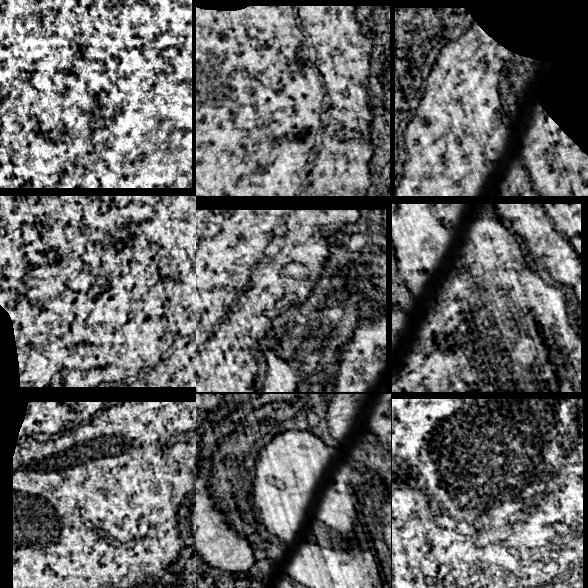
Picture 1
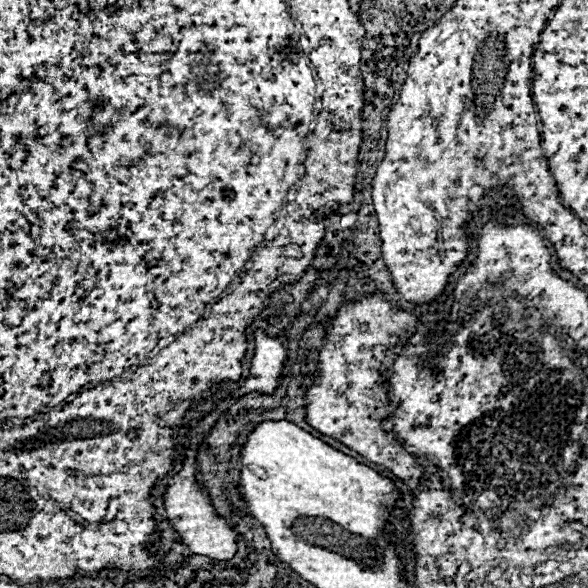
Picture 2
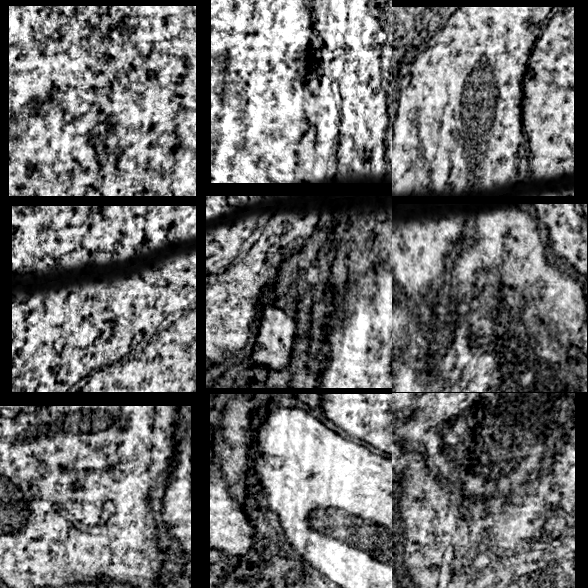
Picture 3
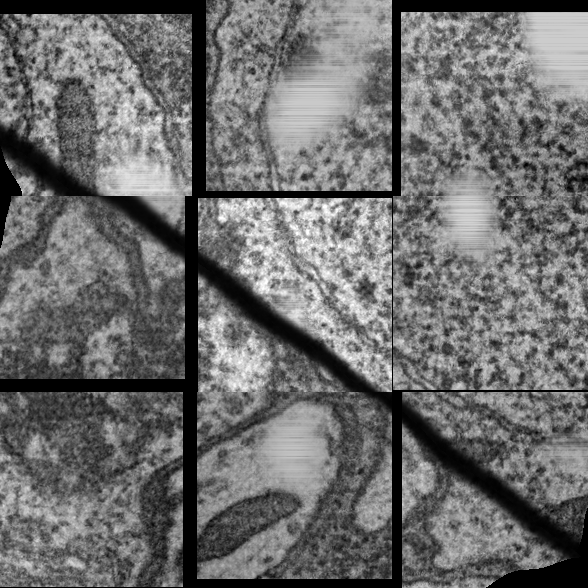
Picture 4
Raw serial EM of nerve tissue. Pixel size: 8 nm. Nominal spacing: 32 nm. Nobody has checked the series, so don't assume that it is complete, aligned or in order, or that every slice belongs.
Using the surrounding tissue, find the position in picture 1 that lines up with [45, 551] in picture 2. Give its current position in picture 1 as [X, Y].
[79, 570]

